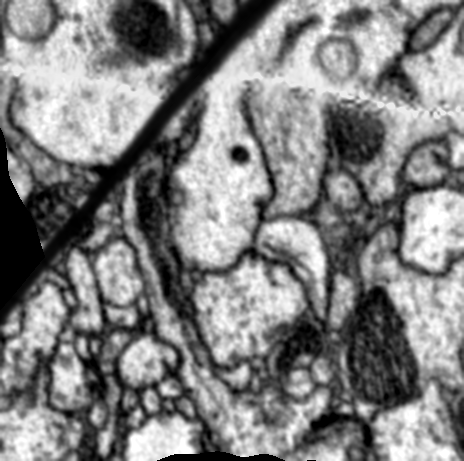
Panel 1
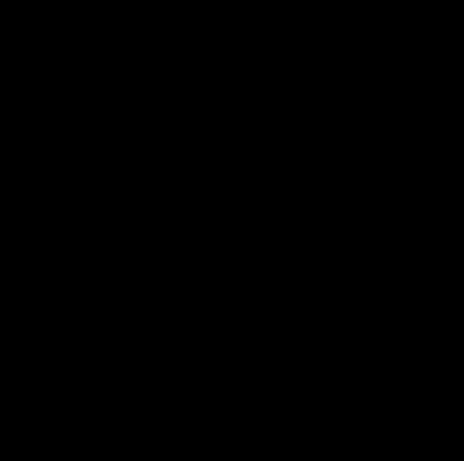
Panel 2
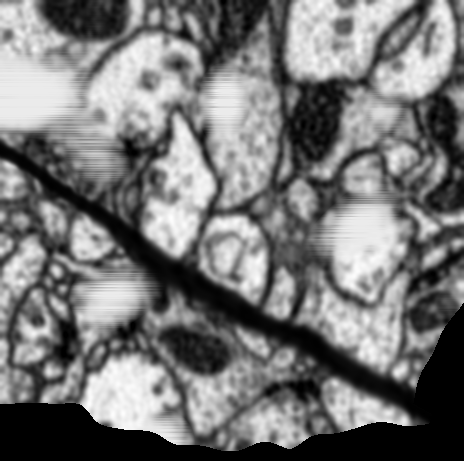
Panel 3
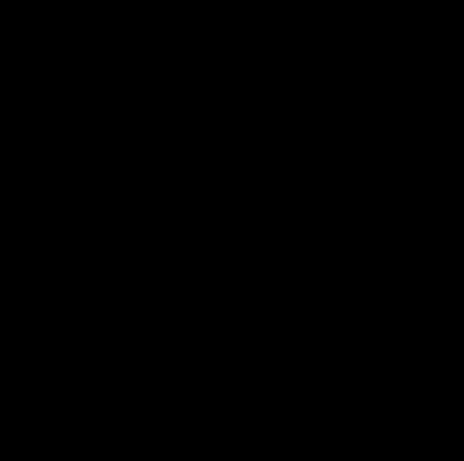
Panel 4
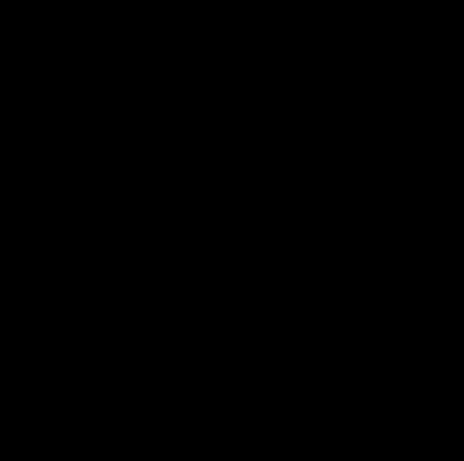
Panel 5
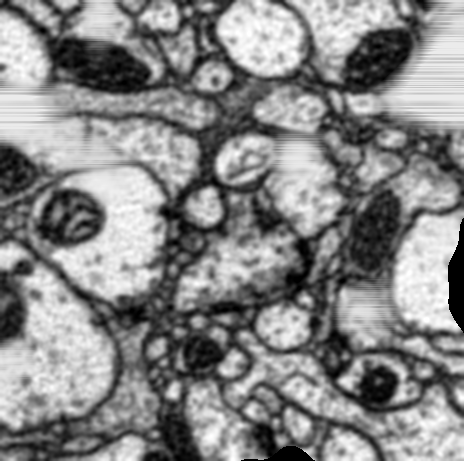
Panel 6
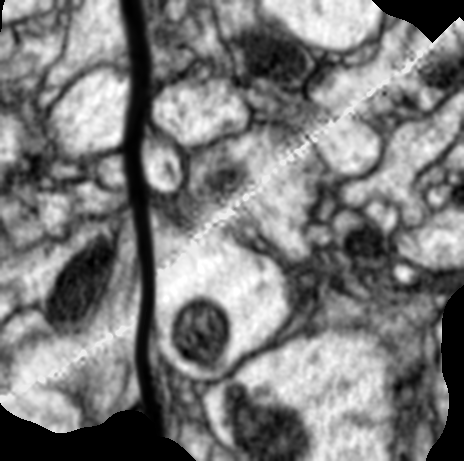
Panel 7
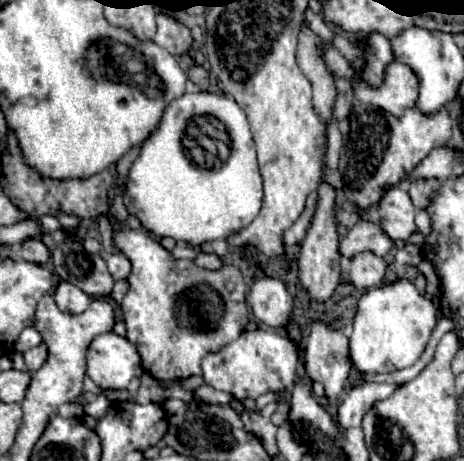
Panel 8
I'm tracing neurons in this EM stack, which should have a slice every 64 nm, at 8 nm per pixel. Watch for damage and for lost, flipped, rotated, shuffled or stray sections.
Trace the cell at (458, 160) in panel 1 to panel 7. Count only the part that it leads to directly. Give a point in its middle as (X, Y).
(52, 206)

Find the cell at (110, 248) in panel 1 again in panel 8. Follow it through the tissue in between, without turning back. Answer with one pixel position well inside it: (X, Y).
(113, 362)

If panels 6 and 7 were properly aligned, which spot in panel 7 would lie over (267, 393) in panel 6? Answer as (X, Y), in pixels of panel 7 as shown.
(422, 182)

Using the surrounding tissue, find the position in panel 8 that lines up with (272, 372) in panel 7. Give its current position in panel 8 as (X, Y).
(126, 122)

